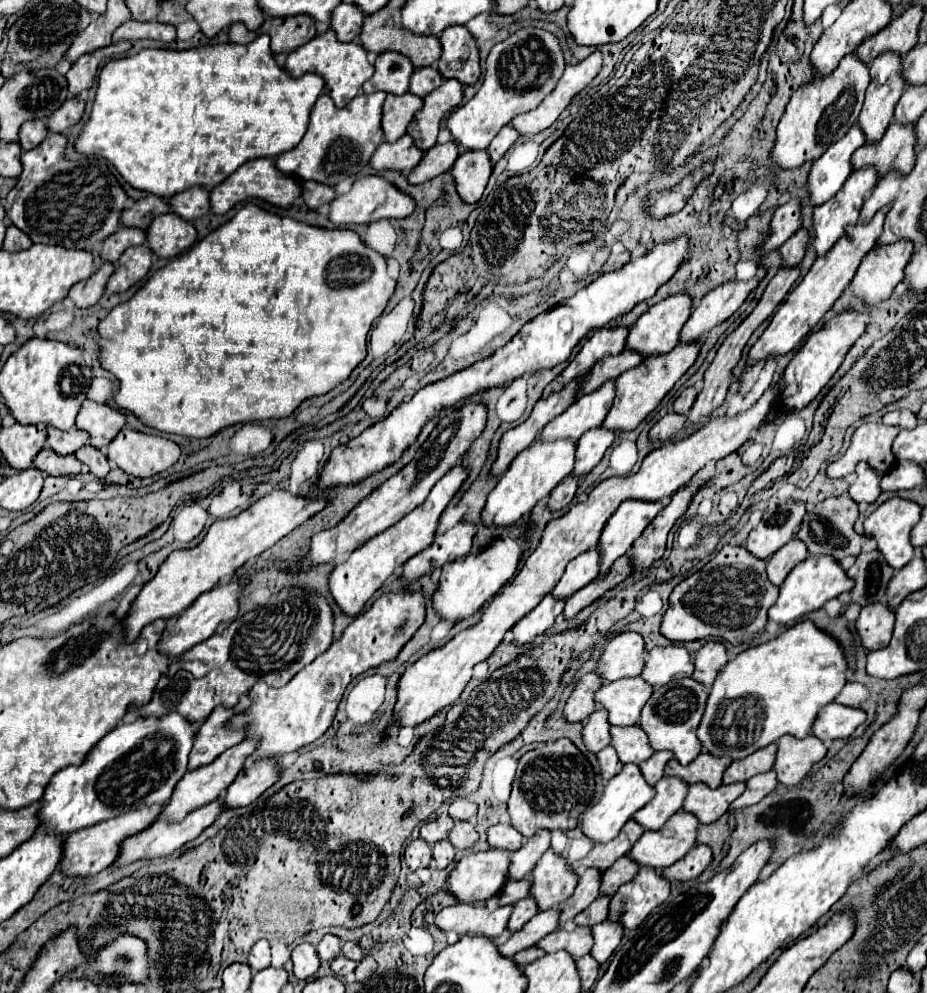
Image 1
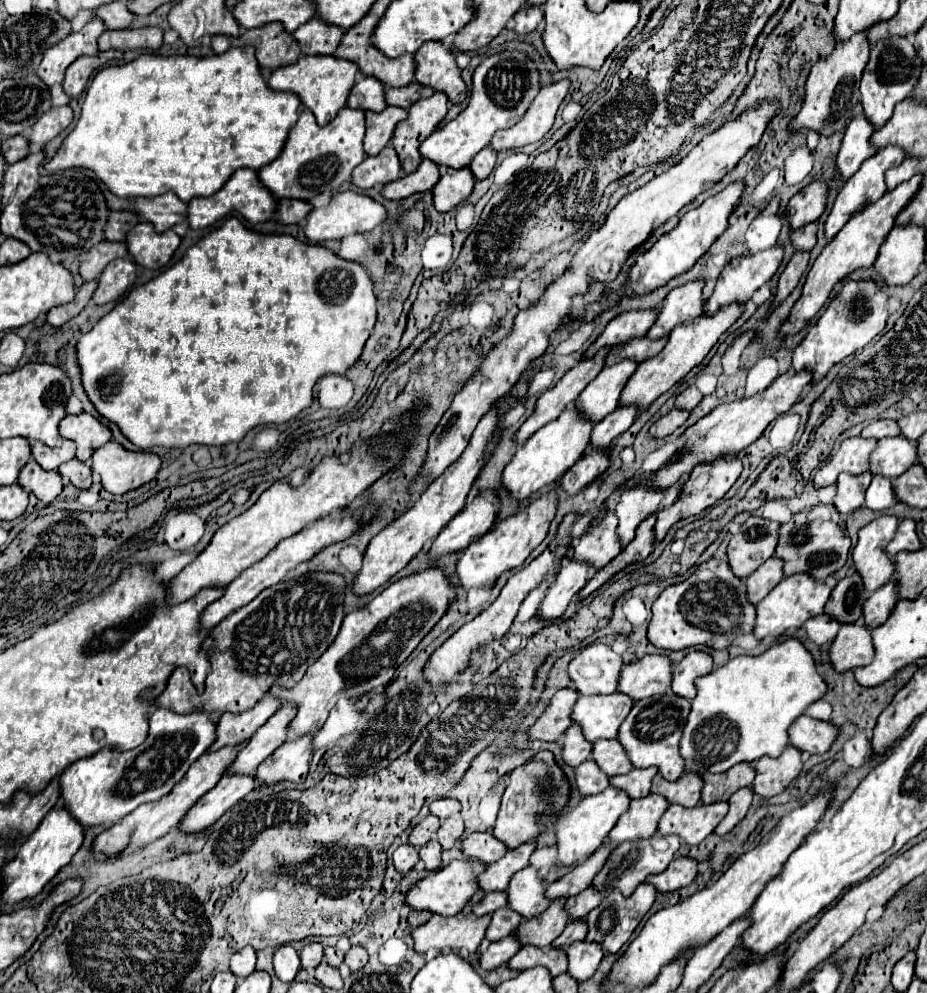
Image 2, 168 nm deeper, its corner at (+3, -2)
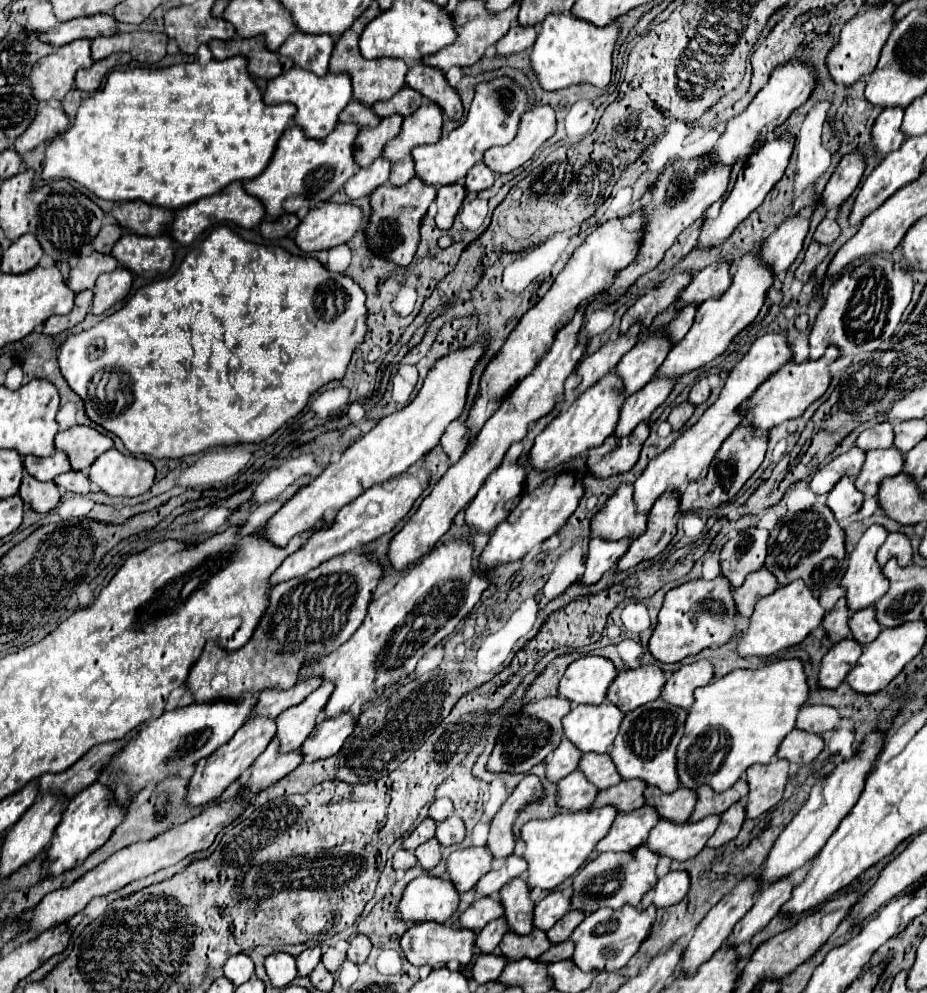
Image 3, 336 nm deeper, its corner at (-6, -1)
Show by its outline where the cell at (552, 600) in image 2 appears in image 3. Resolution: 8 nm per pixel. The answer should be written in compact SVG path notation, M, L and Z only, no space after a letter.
M592 538L590 550L586 558L586 572L584 572L584 584L594 584L602 578L606 570L616 566L616 562L626 554L632 538L622 540L606 540L606 538Z

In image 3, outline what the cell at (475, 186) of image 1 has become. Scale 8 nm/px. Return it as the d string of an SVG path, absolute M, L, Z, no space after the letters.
M462 184L456 186L442 186L436 194L436 206L438 206L438 214L436 214L436 226L440 230L448 230L452 228L454 216L458 212L458 208L462 206L462 200L466 196L466 190Z

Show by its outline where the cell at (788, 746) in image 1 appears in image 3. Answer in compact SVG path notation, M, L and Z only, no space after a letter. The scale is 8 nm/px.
M774 758L770 764L764 764L764 766L750 766L746 770L746 782L748 782L748 798L746 798L746 818L758 818L762 816L764 812L772 810L780 800L782 800L782 794L784 794L784 784L788 780L788 762L780 760L780 758Z

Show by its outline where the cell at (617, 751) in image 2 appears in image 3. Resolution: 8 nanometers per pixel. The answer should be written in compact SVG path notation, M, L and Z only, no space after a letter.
M582 754L580 762L578 762L578 770L598 790L606 790L622 780L616 774L616 768L612 766L612 762L608 762L608 754L600 754L600 756L598 754Z

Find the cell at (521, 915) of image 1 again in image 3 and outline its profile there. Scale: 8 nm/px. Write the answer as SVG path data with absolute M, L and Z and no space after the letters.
M504 918L492 920L478 936L476 936L476 946L482 954L492 954L496 946L500 944L504 932L508 932L508 926L504 926Z

